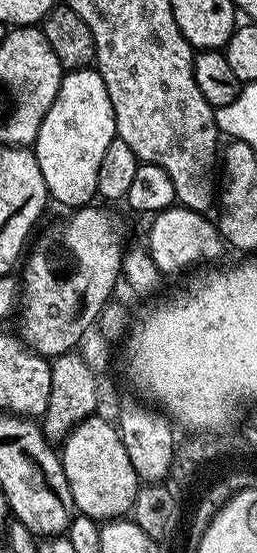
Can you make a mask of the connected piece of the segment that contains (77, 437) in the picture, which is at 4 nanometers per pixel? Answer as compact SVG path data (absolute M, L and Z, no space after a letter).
M99 417L84 418L72 428L70 434L62 439L61 457L74 509L102 524L123 520L130 515L141 483L133 468L133 460L129 460L129 452L125 452L118 429Z

